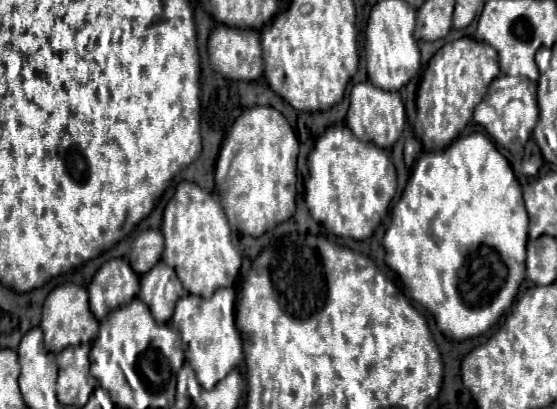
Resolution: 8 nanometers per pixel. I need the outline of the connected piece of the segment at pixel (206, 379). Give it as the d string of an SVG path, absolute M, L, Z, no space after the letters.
M220 288L212 298L200 296L182 296L176 304L176 312L170 320L170 326L178 330L184 346L186 362L194 368L198 382L212 390L216 382L220 382L228 372L238 368L244 362L242 340L235 326L235 305L237 292L234 288Z

